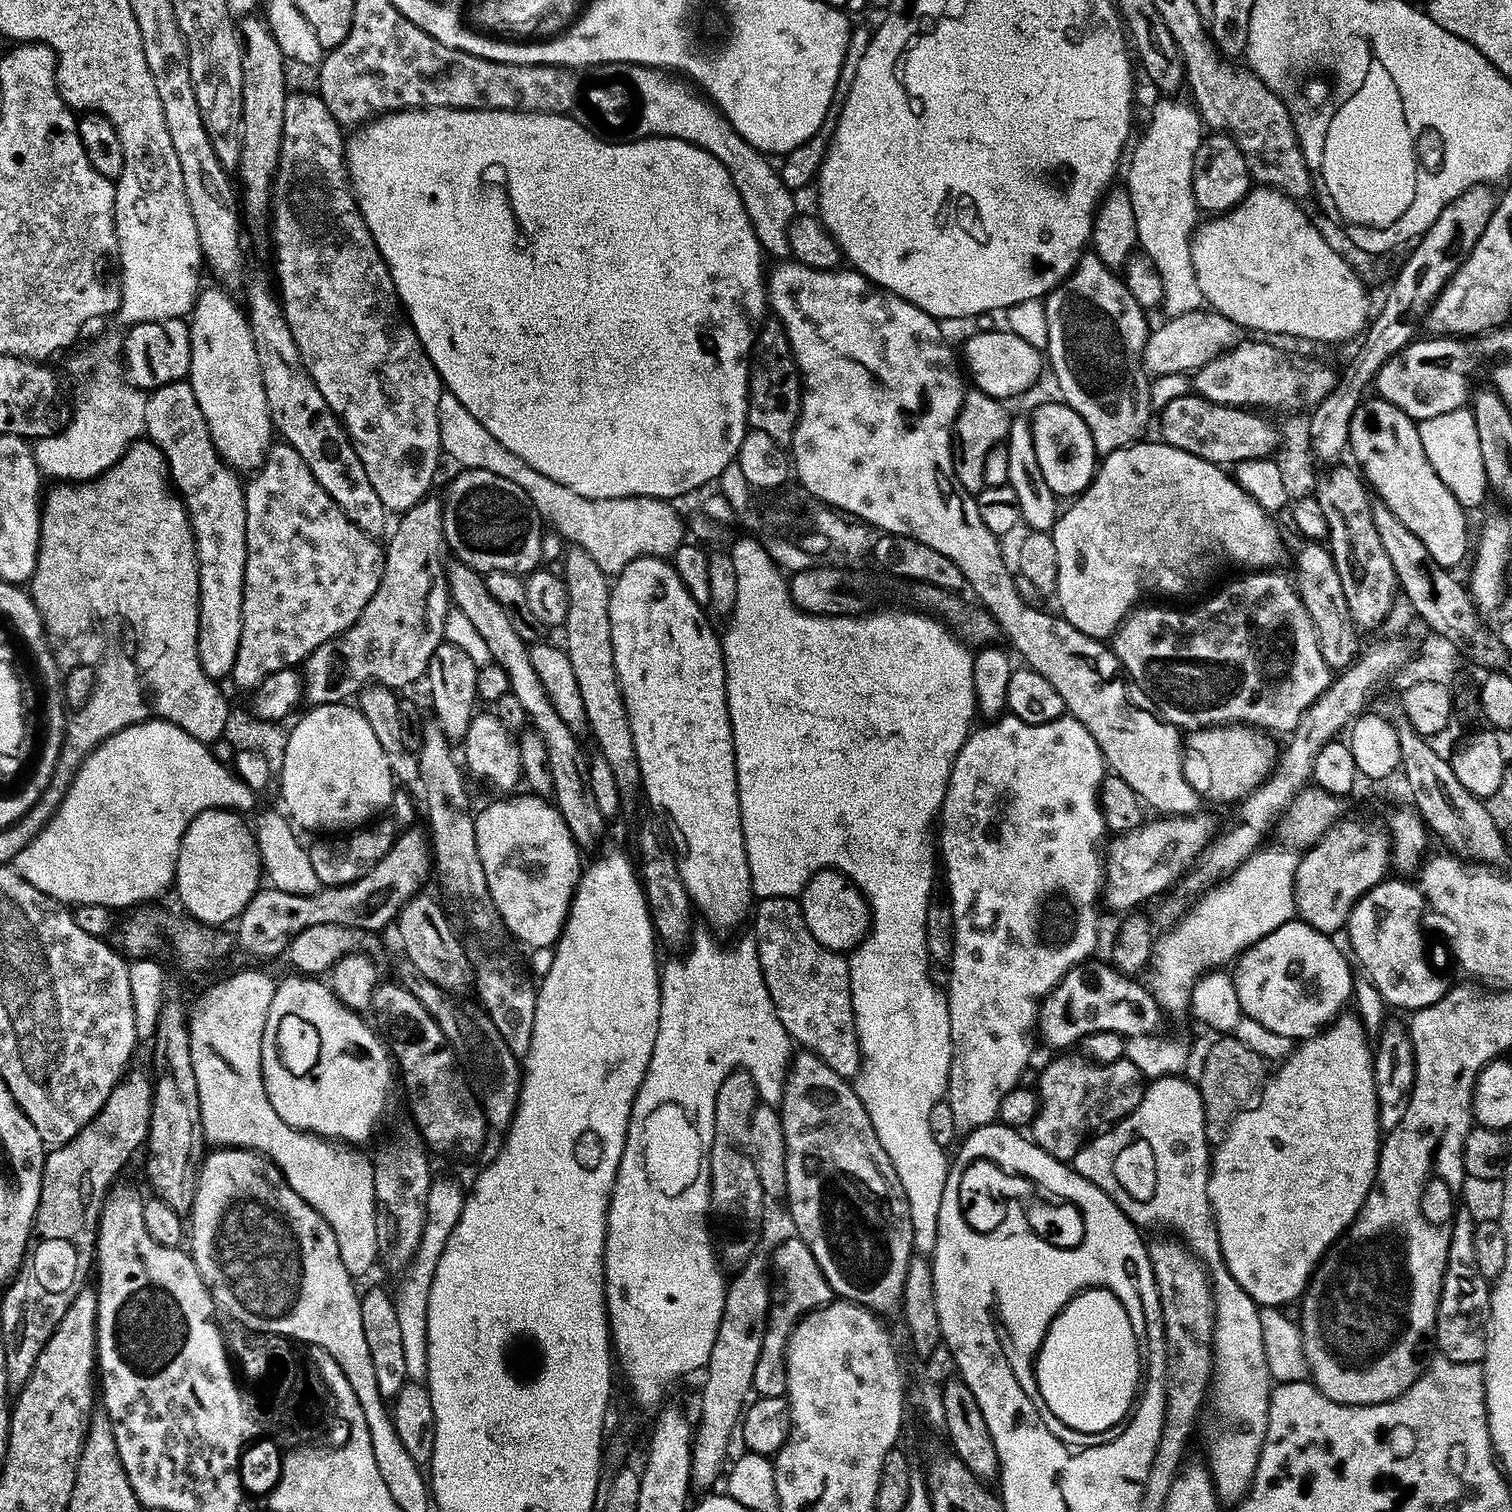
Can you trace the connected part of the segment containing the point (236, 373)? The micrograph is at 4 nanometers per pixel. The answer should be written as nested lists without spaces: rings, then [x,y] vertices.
[[[205,287],[199,293],[196,305],[190,308],[188,329],[192,353],[186,380],[192,385],[194,398],[198,398],[210,438],[220,456],[229,468],[248,474],[264,461],[264,454],[274,440],[274,429],[266,406],[266,386],[262,386],[256,343],[245,309],[239,303],[236,305],[223,287],[215,287]]]

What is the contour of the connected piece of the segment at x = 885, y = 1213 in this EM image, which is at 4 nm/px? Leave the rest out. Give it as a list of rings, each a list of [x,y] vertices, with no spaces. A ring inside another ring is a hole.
[[[800,1050],[793,1055],[784,1073],[784,1091],[780,1093],[778,1111],[785,1140],[785,1197],[795,1235],[814,1256],[833,1295],[885,1314],[901,1299],[908,1265],[914,1260],[912,1223],[908,1205],[884,1165],[884,1148],[856,1097],[855,1087],[845,1077],[834,1074],[834,1070],[812,1052]]]

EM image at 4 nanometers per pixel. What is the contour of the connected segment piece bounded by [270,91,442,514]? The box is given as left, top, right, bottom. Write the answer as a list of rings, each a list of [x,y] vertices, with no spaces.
[[[293,91],[286,98],[286,106],[284,107],[284,125],[282,126],[282,146],[280,147],[280,161],[276,167],[276,177],[272,180],[272,199],[270,201],[270,229],[272,228],[272,252],[276,255],[276,280],[275,283],[278,285],[278,299],[284,306],[284,317],[286,322],[290,326],[290,334],[294,334],[294,346],[298,346],[298,354],[300,360],[304,363],[304,369],[308,371],[308,377],[314,382],[314,386],[318,386],[318,390],[322,394],[322,398],[326,398],[326,402],[330,406],[330,410],[335,412],[340,418],[341,424],[344,426],[344,431],[347,432],[349,440],[352,441],[354,447],[356,447],[356,453],[358,458],[362,462],[362,466],[366,466],[366,478],[370,478],[370,486],[374,486],[374,494],[378,494],[378,498],[382,498],[382,506],[389,513],[396,512],[395,514],[403,514],[409,512],[419,500],[425,499],[429,495],[428,492],[432,488],[432,479],[436,476],[436,467],[439,466],[440,460],[442,461],[442,449],[440,447],[440,427],[438,426],[438,402],[440,401],[440,394],[442,391],[442,381],[438,370],[430,362],[430,358],[426,354],[426,350],[422,346],[422,342],[418,338],[418,334],[412,329],[412,323],[408,321],[407,315],[404,310],[404,305],[400,303],[398,294],[396,293],[396,287],[394,282],[390,278],[390,270],[386,266],[386,262],[382,258],[382,254],[378,250],[378,246],[374,242],[374,238],[370,234],[370,230],[366,226],[366,222],[362,218],[360,213],[360,207],[356,201],[356,194],[352,190],[352,179],[348,176],[348,166],[346,163],[346,140],[342,135],[342,129],[339,124],[322,102],[322,98],[319,94],[313,94],[312,96],[308,92],[296,92]]]

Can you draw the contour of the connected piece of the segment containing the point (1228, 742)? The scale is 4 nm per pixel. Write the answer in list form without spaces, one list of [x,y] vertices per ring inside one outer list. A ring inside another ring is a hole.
[[[1230,728],[1223,732],[1226,733],[1218,735],[1212,746],[1185,751],[1182,758],[1183,777],[1203,801],[1236,804],[1267,780],[1274,767],[1274,758],[1257,742],[1251,731]]]

